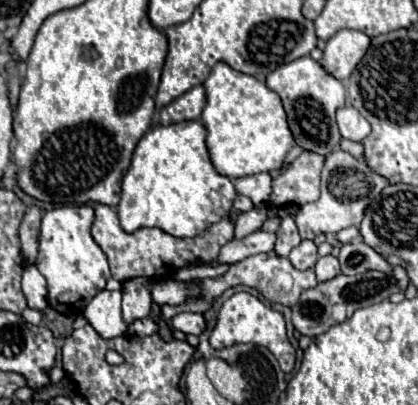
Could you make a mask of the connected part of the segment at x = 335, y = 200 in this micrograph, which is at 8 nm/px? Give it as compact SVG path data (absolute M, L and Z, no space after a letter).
M334 150L332 154L326 156L324 170L322 170L322 194L316 202L300 206L296 214L296 226L300 230L302 238L314 238L318 234L336 234L342 228L348 226L358 226L360 218L364 216L364 206L380 194L380 190L386 186L386 178L380 178L376 172L368 170L368 166L360 160L356 160L352 154Z

